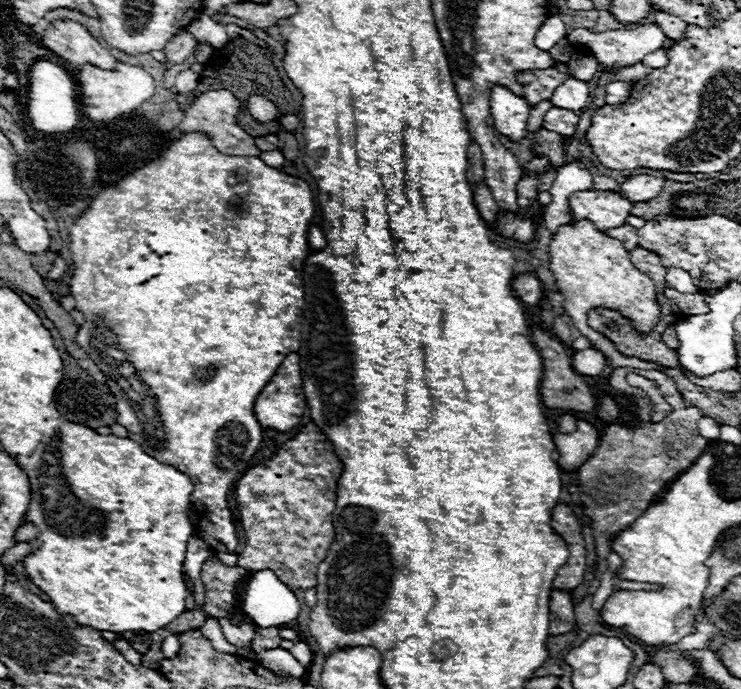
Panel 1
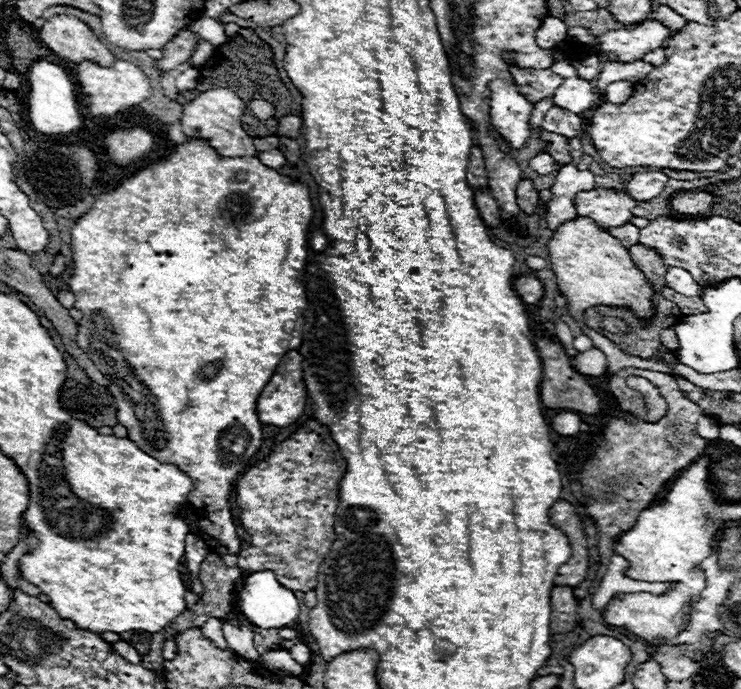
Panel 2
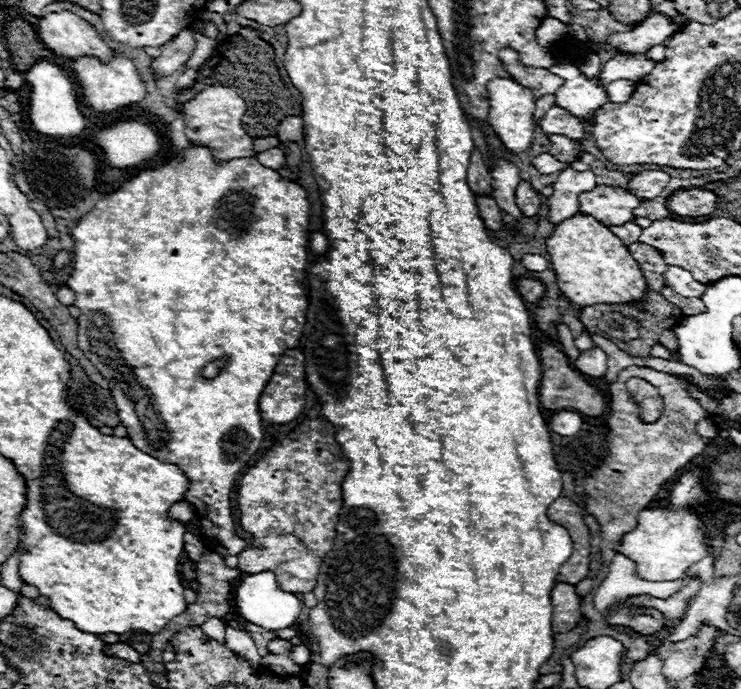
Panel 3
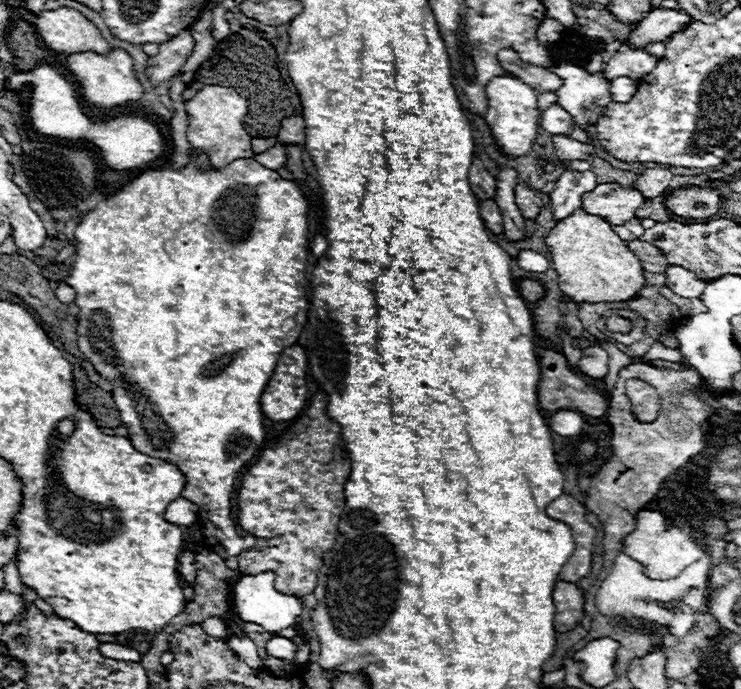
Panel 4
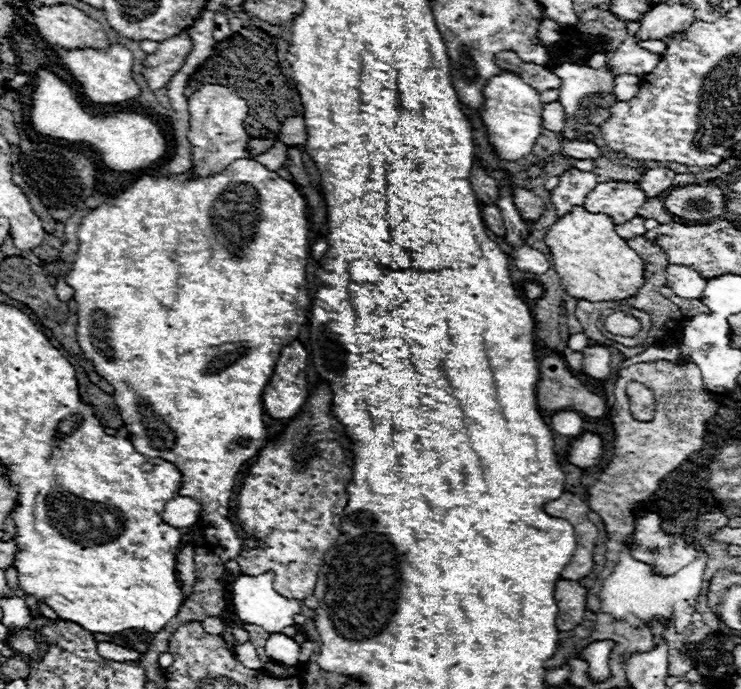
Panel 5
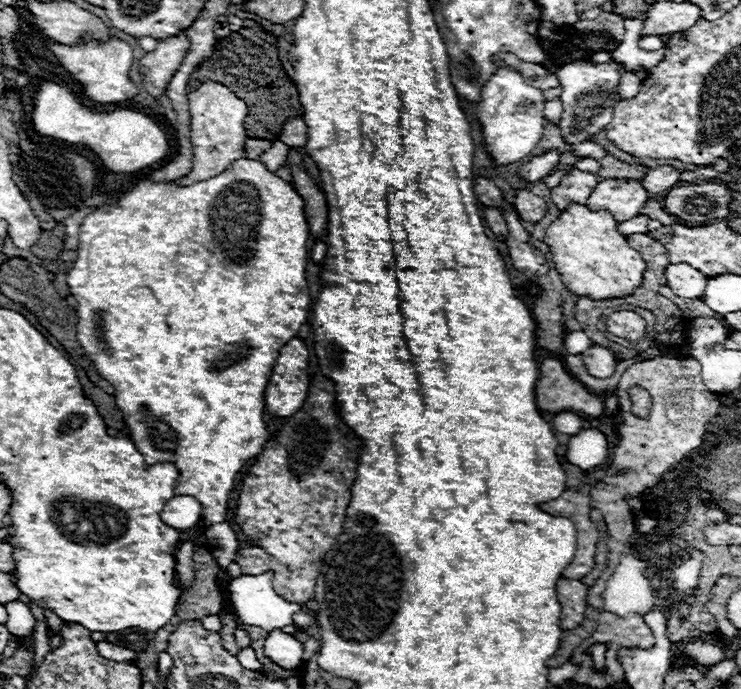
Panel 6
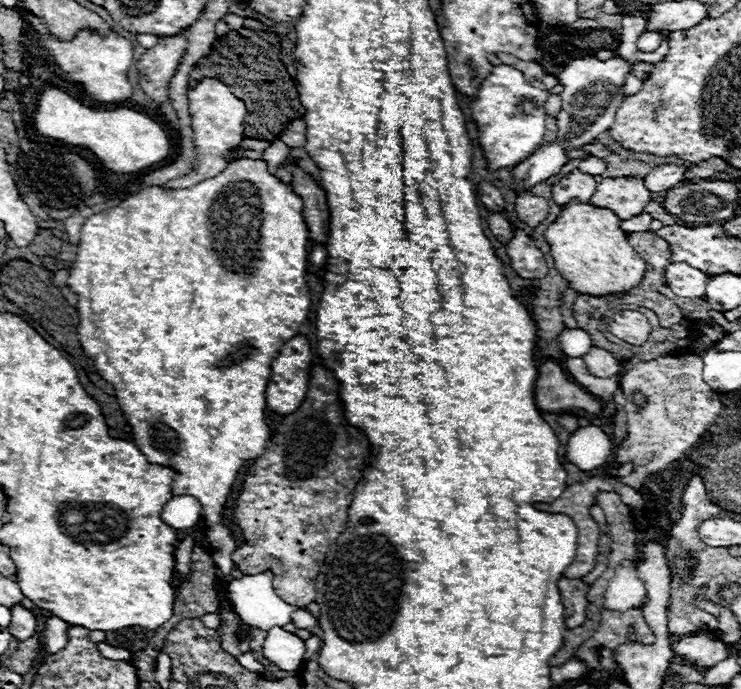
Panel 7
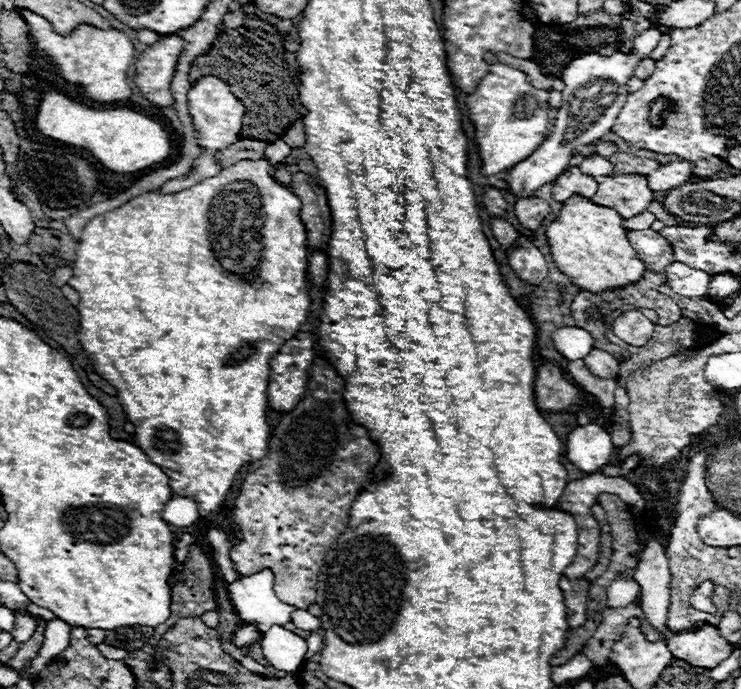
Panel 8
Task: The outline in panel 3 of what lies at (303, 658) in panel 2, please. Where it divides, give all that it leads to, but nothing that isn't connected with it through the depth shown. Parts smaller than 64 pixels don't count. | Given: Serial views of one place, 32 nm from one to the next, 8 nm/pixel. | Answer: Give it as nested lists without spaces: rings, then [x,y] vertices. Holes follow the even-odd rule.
[[[304,644],[294,646],[294,650],[292,650],[292,660],[294,660],[296,664],[308,664],[308,662],[310,662],[310,648],[304,646]]]

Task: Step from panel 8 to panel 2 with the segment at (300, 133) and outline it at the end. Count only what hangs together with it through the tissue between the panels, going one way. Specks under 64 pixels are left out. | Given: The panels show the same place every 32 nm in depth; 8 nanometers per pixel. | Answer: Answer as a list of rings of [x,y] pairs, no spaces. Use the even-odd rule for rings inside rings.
[[[284,116],[284,120],[280,120],[278,136],[288,136],[288,138],[298,140],[300,132],[302,132],[302,118],[298,118],[298,116]]]

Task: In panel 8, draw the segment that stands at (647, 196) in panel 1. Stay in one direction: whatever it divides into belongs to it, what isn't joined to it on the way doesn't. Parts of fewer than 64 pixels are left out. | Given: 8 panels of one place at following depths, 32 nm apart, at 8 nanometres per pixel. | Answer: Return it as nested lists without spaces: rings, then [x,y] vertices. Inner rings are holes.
[[[688,160],[664,164],[664,166],[656,168],[656,172],[648,174],[648,186],[654,192],[672,190],[676,186],[682,186],[692,178],[692,168],[694,168],[694,162],[688,162]]]

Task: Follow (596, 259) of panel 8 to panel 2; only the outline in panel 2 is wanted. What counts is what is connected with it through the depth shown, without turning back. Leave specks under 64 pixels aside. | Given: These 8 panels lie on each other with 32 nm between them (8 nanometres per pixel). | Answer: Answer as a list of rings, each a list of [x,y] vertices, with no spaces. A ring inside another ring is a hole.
[[[576,216],[574,220],[568,220],[554,230],[554,236],[548,242],[548,252],[550,252],[550,270],[556,274],[556,282],[562,296],[568,300],[570,314],[580,322],[582,332],[594,342],[594,346],[600,348],[608,358],[606,378],[612,378],[618,370],[626,366],[632,366],[632,362],[636,362],[634,356],[624,354],[614,342],[586,328],[582,318],[584,310],[596,304],[626,306],[632,308],[640,318],[650,318],[654,314],[650,310],[652,286],[648,284],[646,276],[638,270],[638,266],[632,262],[630,252],[606,228],[600,228],[592,218],[582,218],[582,216]]]

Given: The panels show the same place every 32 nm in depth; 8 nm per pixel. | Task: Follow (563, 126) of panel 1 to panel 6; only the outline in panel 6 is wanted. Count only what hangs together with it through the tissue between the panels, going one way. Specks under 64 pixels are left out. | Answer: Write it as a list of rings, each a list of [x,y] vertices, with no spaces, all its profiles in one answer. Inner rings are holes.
[[[558,98],[548,100],[548,102],[546,102],[546,110],[544,110],[544,114],[546,114],[548,120],[552,120],[554,124],[558,124],[560,114],[562,114],[562,104],[560,104],[560,100],[558,100]]]

